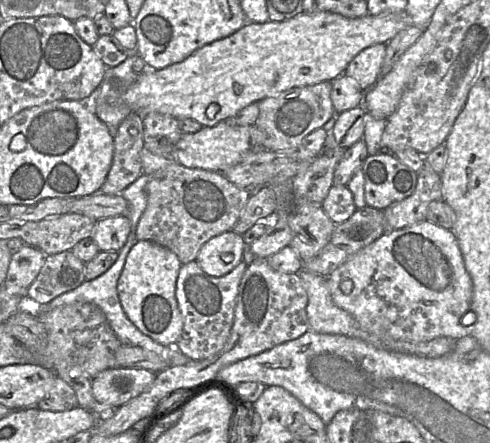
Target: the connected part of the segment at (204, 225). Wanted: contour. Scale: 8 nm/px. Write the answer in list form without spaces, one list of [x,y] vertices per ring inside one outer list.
[[[171,162],[165,168],[150,174],[146,194],[147,205],[137,224],[136,238],[168,248],[178,256],[182,264],[196,260],[203,244],[212,237],[232,231],[249,198],[247,189],[233,184],[222,173],[189,168],[178,162]]]

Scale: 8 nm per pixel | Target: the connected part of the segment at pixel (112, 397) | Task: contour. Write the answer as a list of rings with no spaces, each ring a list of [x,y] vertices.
[[[109,368],[91,380],[93,397],[98,404],[120,407],[145,391],[156,374],[143,368]]]

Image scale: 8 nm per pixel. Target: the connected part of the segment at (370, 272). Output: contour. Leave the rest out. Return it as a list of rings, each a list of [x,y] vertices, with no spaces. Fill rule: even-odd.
[[[424,220],[388,231],[326,277],[335,305],[351,314],[368,332],[411,342],[425,342],[438,337],[457,340],[471,335],[473,325],[464,325],[462,318],[470,311],[473,284],[457,238],[450,229]]]

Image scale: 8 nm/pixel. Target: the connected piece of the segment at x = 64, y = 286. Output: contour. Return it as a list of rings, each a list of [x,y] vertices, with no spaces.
[[[71,250],[49,255],[33,283],[25,291],[26,299],[34,305],[46,305],[54,298],[69,292],[85,281],[85,263],[77,258]]]

